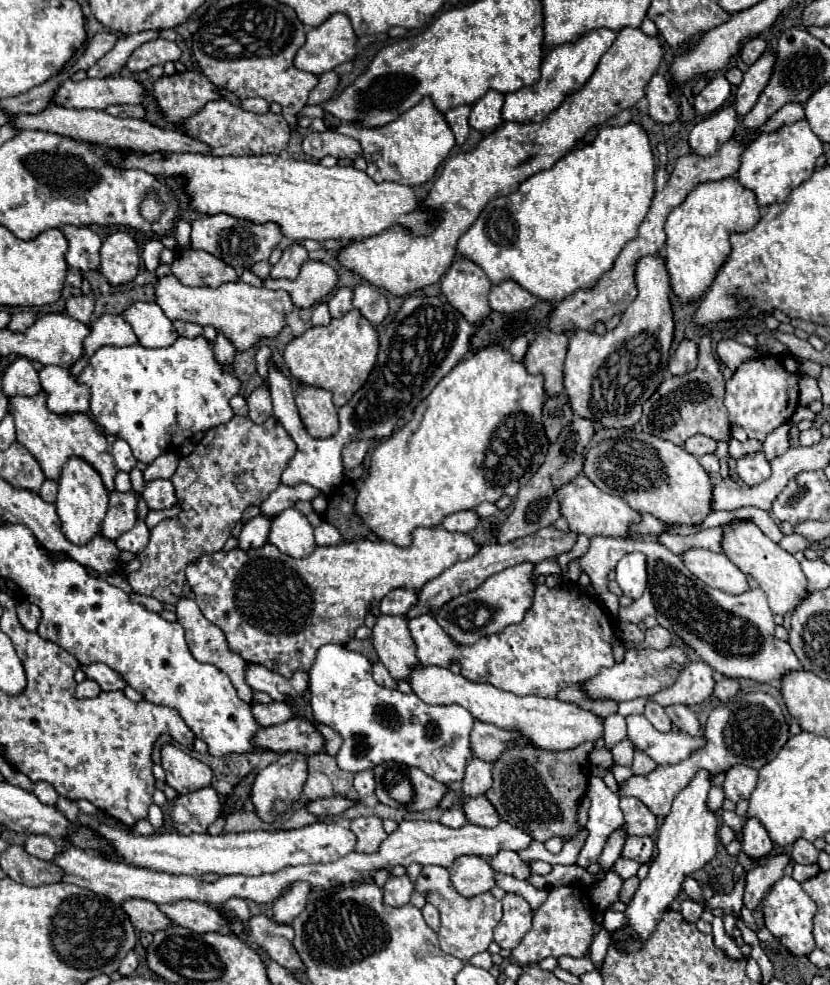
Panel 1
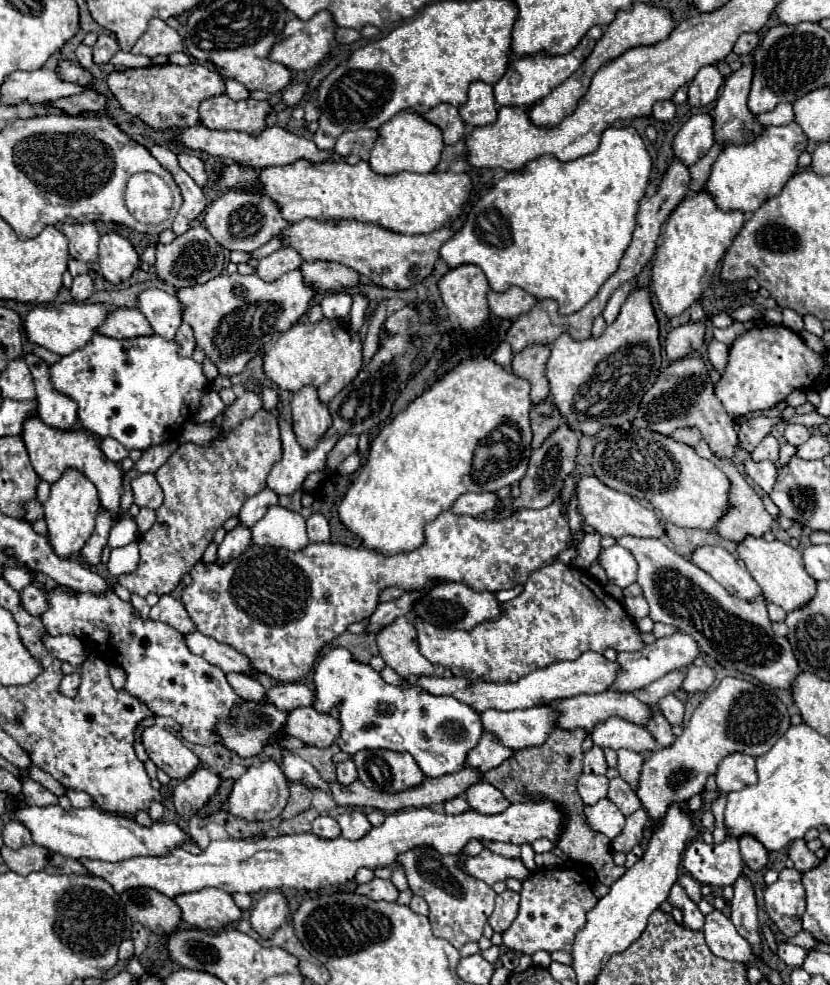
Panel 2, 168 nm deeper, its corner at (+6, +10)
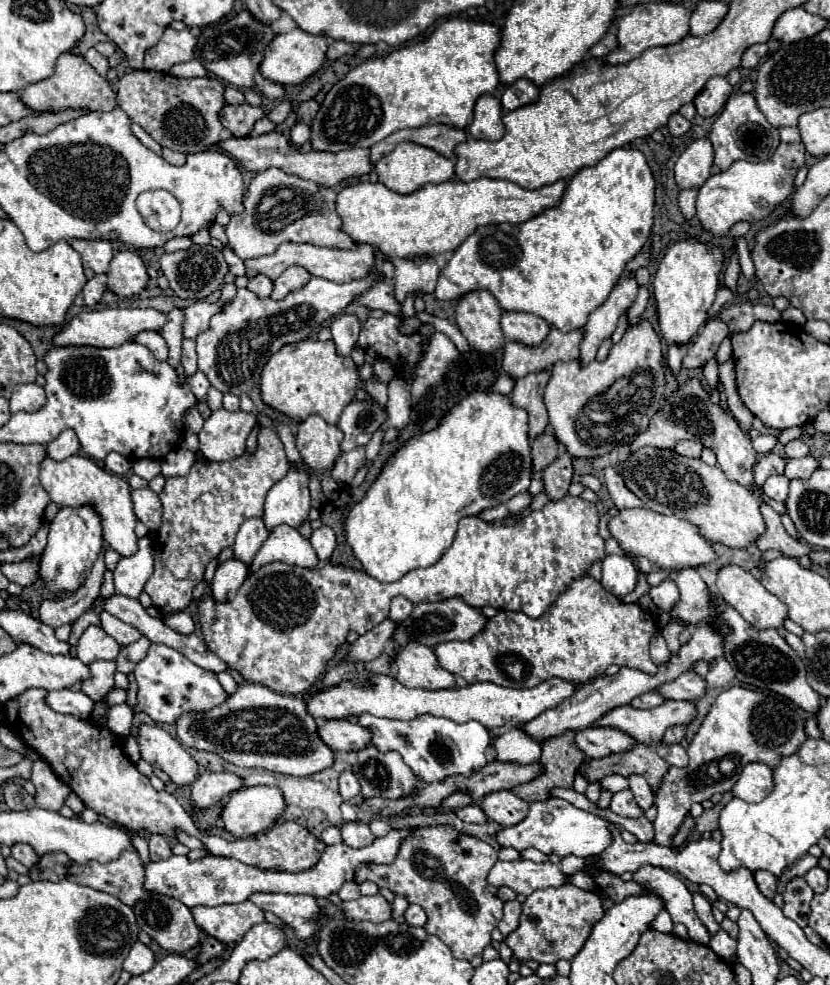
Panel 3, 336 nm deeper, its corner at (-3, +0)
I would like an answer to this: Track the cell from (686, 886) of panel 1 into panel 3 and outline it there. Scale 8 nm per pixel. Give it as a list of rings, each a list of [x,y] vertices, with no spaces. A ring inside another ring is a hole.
[[[695,892],[693,894],[693,904],[695,904],[695,912],[699,916],[699,920],[705,924],[705,928],[709,930],[709,934],[713,936],[717,930],[719,930],[719,924],[715,922],[713,914],[711,914],[711,902],[701,894],[701,892]]]

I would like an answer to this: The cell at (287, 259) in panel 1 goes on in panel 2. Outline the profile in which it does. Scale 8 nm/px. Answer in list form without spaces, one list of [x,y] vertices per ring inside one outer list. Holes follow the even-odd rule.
[[[280,248],[274,254],[266,256],[260,260],[256,274],[264,280],[264,282],[274,282],[278,280],[282,274],[296,270],[302,266],[302,258],[296,250],[292,248]]]

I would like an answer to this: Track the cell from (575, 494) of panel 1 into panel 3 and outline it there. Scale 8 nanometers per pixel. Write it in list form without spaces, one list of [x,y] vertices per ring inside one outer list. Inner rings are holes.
[[[625,508],[609,520],[609,532],[619,542],[619,546],[637,556],[645,556],[655,568],[695,568],[715,560],[715,552],[703,536],[699,536],[697,526],[677,516],[663,516],[649,508]]]

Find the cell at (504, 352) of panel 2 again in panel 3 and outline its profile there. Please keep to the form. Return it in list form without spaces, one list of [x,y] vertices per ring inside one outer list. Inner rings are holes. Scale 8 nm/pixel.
[[[503,374],[497,378],[497,382],[493,384],[493,390],[499,392],[499,394],[505,394],[509,396],[513,392],[513,386],[515,386],[515,380],[509,376],[509,374]]]

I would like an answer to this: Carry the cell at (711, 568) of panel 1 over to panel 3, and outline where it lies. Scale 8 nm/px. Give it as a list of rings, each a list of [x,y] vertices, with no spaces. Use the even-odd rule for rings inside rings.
[[[729,564],[729,566],[719,568],[717,592],[727,604],[731,604],[755,628],[781,628],[783,620],[787,618],[785,604],[775,594],[771,594],[757,578],[753,578],[749,572],[745,572],[741,566]]]

